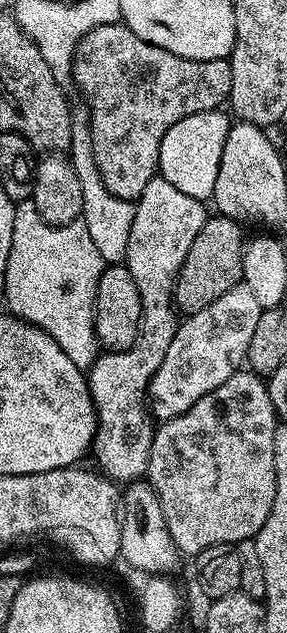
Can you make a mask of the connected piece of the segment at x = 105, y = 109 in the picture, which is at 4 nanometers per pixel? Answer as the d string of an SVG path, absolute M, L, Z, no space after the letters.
M121 21L109 23L108 25L100 25L96 29L92 29L81 39L74 51L72 79L75 84L78 82L78 87L82 90L82 95L86 98L87 105L90 106L90 111L88 110L88 126L90 136L92 137L92 153L96 161L96 169L100 169L100 177L104 181L108 193L131 201L137 201L140 193L144 193L144 185L148 185L148 181L152 181L158 175L160 141L164 141L164 133L168 133L168 129L172 129L172 125L176 125L176 121L180 121L192 113L204 113L204 109L219 110L229 100L230 90L232 89L232 69L230 68L229 59L192 61L184 57L176 57L176 53L168 53L168 49L160 49L156 45L152 45L148 41L136 37L136 33L132 33L132 29L128 29L125 23Z

